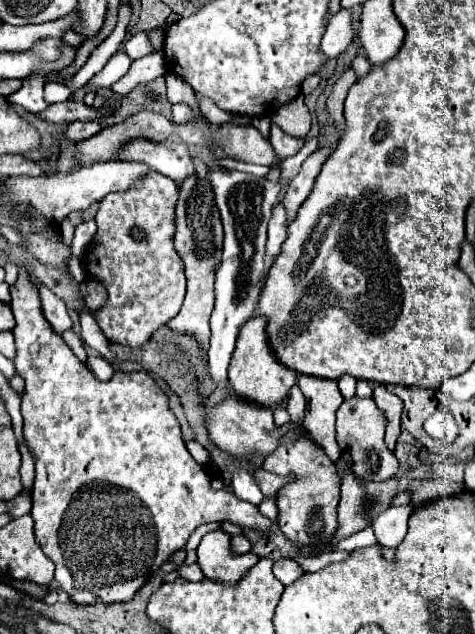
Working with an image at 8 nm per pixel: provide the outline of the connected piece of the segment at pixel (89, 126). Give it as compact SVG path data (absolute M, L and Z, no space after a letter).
M74 121L66 129L66 137L70 137L70 141L82 141L92 137L98 131L100 131L100 125L96 121Z

